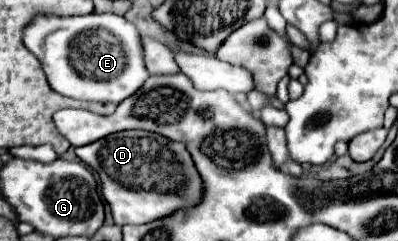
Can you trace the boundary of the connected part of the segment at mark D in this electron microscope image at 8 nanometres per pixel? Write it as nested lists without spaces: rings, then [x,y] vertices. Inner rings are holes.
[[[112,133],[84,147],[76,147],[76,155],[98,173],[102,195],[110,205],[116,225],[142,225],[154,219],[162,219],[176,209],[190,207],[202,201],[202,181],[186,147],[182,143],[168,141],[166,137],[160,137],[156,133]]]

